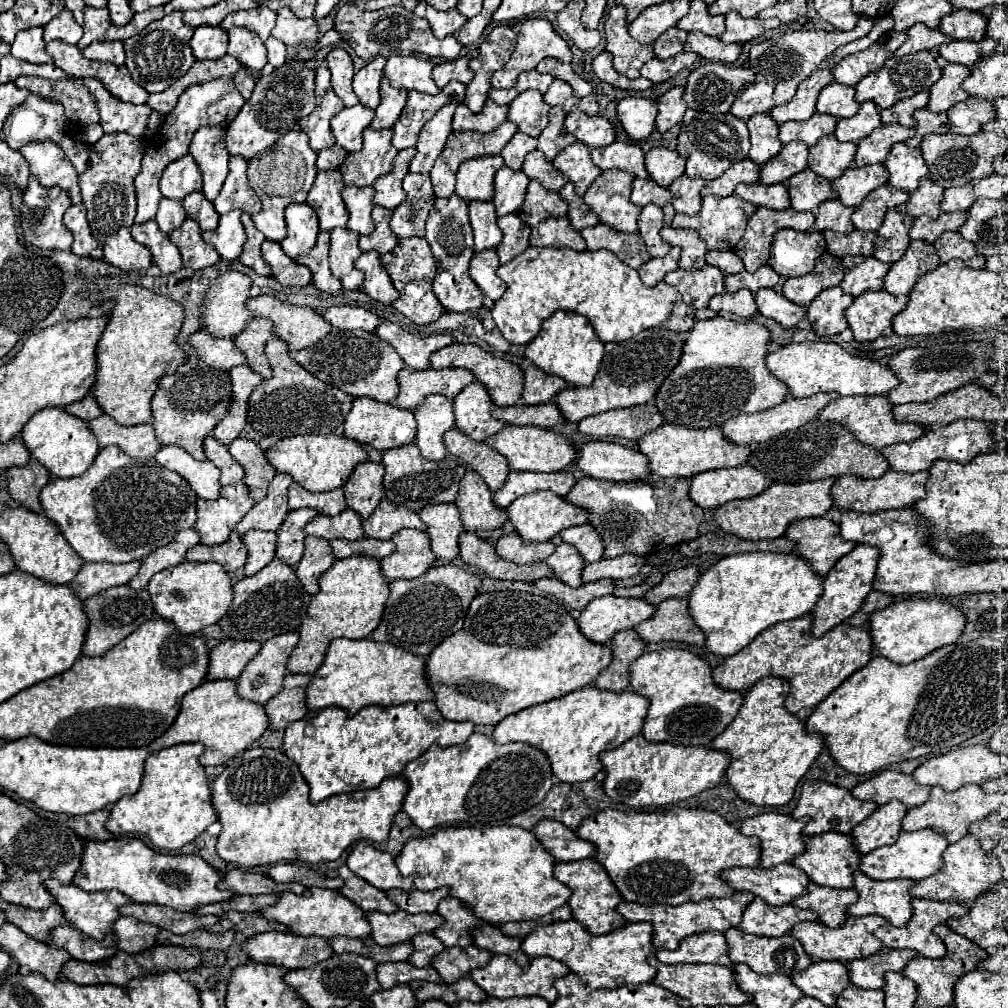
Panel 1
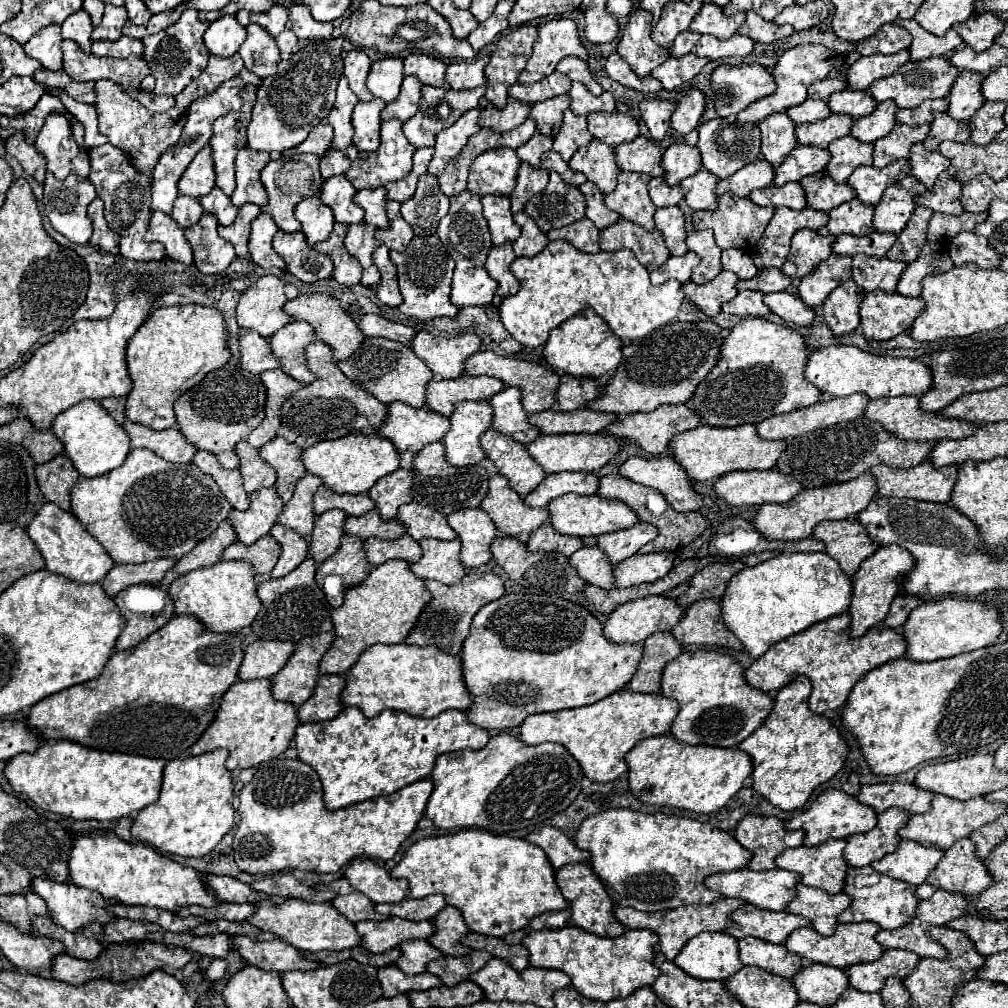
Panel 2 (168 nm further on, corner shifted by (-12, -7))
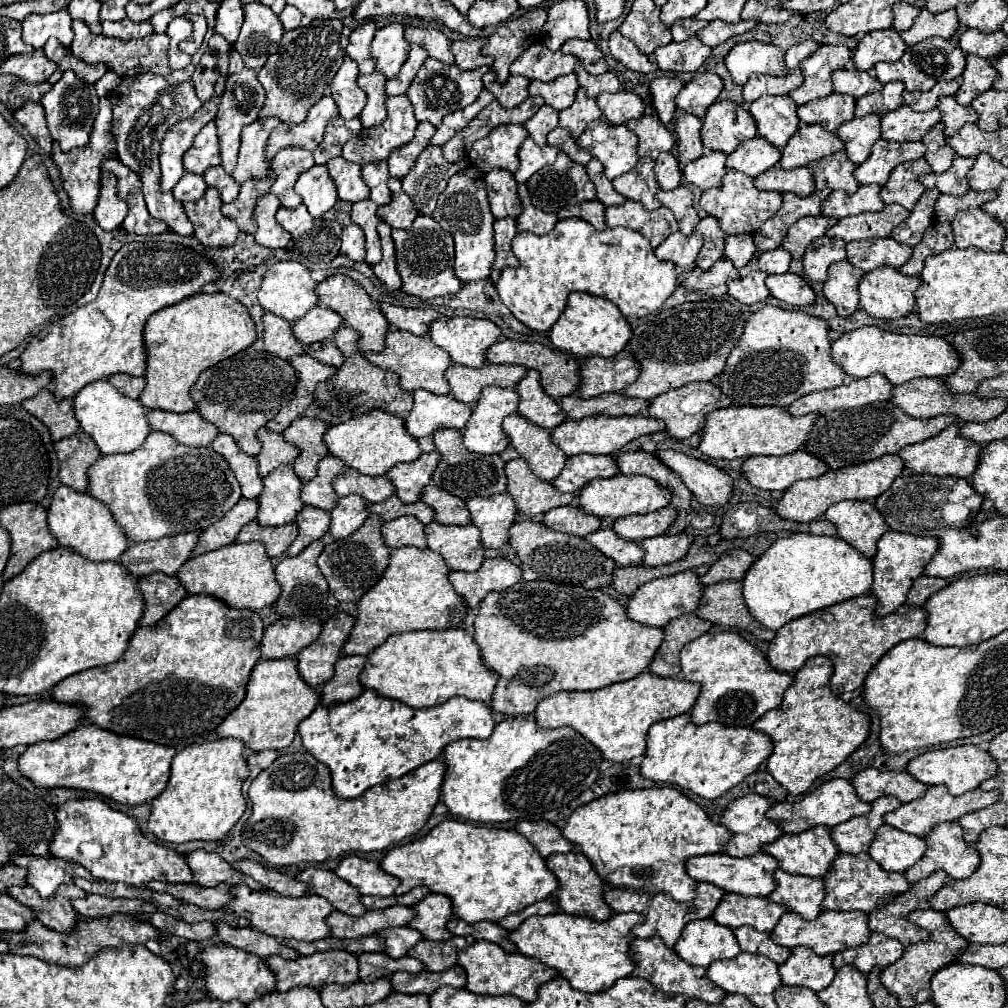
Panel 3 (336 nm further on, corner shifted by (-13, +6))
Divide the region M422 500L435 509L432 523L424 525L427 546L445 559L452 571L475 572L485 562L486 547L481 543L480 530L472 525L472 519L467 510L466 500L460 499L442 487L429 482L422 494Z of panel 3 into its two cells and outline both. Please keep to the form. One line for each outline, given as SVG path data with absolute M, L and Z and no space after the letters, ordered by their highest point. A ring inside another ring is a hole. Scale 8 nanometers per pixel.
M429 482L422 494L422 500L435 509L434 521L450 526L464 526L472 524L467 510L466 500L460 499L442 487Z
M432 521L424 525L424 533L428 548L440 553L452 571L475 572L485 562L486 547L481 543L480 530L476 525L450 526Z

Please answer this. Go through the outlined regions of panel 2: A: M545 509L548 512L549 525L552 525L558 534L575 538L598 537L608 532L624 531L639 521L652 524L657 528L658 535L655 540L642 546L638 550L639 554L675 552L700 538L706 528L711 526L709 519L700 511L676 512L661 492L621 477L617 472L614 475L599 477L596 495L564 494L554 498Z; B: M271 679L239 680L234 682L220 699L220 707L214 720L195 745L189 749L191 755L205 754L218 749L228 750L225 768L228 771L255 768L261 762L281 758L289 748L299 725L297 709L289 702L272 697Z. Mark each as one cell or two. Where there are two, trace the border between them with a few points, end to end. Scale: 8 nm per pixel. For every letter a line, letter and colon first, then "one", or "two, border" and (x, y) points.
A: two, border (596, 496), (603, 499), (623, 501), (639, 520)
B: one

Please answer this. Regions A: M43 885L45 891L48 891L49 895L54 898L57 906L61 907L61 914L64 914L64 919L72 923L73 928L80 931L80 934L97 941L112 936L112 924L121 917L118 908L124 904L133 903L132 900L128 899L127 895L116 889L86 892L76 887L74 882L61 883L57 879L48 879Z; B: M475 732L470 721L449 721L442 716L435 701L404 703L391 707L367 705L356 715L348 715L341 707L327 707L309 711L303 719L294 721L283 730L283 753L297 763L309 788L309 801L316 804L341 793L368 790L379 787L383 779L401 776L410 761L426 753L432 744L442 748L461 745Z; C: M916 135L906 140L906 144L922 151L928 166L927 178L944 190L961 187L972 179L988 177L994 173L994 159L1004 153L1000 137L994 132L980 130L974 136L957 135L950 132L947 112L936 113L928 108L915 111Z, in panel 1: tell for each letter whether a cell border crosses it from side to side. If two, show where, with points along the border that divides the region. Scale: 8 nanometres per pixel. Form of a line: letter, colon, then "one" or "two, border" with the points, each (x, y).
A: one
B: one
C: two, border (949, 132), (926, 134), (919, 142), (919, 147)

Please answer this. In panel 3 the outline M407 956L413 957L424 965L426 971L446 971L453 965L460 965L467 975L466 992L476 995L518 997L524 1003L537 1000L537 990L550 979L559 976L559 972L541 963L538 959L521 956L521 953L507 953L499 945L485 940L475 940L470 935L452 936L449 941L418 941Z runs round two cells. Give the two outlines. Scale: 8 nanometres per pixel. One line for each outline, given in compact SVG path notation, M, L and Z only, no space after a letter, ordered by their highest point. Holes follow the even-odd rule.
M470 935L452 936L449 941L418 941L412 949L409 949L407 956L413 957L424 965L426 971L446 971L458 964L458 954L461 949L473 946L476 941Z
M476 940L469 947L461 949L458 954L458 965L467 975L466 992L476 995L518 997L524 1003L537 1000L537 990L550 979L559 976L559 972L541 963L538 959L521 956L521 953L507 953L499 945L485 940Z

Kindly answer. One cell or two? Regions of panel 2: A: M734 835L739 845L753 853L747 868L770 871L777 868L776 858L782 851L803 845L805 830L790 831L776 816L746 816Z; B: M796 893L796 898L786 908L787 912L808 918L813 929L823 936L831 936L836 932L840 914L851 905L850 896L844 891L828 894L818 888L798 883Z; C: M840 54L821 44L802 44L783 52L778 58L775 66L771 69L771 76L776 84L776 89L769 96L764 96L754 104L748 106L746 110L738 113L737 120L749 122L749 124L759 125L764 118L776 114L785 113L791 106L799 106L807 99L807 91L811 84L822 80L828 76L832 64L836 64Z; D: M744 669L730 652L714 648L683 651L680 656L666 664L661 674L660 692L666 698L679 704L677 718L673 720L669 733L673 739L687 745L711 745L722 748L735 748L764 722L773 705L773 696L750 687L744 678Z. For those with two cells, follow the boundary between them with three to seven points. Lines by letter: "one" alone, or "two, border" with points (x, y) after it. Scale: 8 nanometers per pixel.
A: one
B: one
C: one
D: one

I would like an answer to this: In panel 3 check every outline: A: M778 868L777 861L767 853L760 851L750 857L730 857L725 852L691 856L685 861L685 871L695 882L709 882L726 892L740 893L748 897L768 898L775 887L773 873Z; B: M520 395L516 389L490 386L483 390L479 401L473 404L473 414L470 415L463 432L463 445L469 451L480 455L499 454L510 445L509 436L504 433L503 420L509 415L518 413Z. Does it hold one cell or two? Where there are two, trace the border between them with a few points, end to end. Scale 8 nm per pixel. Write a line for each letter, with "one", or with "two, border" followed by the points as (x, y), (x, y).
A: one
B: one

